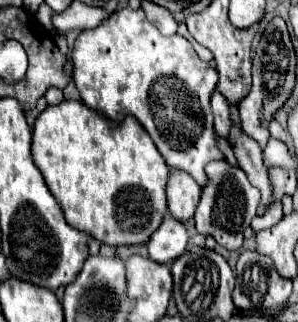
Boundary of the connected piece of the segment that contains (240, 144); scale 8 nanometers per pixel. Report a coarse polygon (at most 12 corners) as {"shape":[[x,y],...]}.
{"shape":[[233,124],[231,140],[239,166],[261,192],[259,214],[273,202],[261,148]]}

